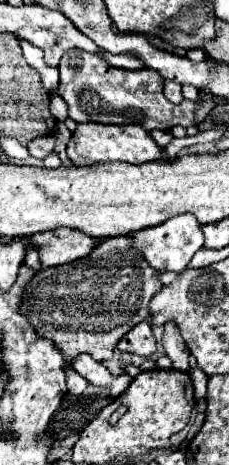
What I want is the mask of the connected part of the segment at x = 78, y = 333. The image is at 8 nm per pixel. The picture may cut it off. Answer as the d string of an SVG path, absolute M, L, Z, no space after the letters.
M108 237L88 257L68 265L38 271L24 287L20 313L28 317L34 331L52 341L64 357L68 391L82 395L88 383L72 371L78 353L88 353L94 361L112 359L116 343L140 321L148 319L148 301L162 289L160 273L146 265L140 253L128 249L126 237Z

